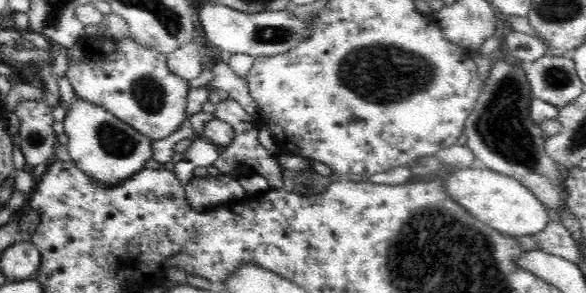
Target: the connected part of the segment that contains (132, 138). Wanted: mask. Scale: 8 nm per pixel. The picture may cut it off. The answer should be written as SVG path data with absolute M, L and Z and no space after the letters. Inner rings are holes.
M80 96L66 105L63 125L68 135L67 149L71 160L82 172L88 174L96 184L115 186L127 180L153 158L152 139L116 117L113 113Z

